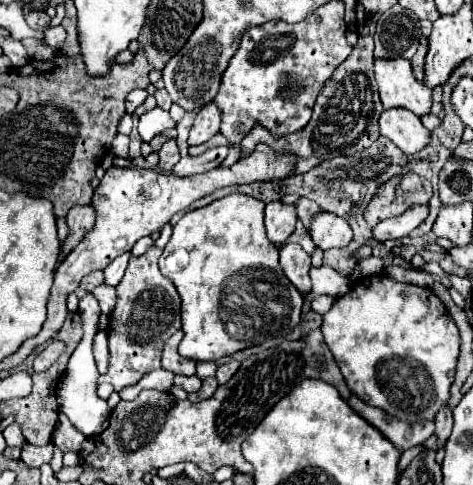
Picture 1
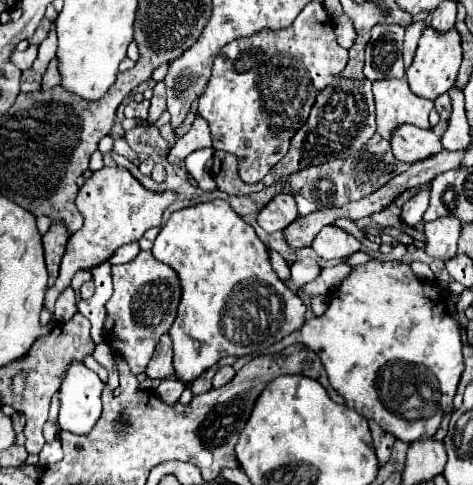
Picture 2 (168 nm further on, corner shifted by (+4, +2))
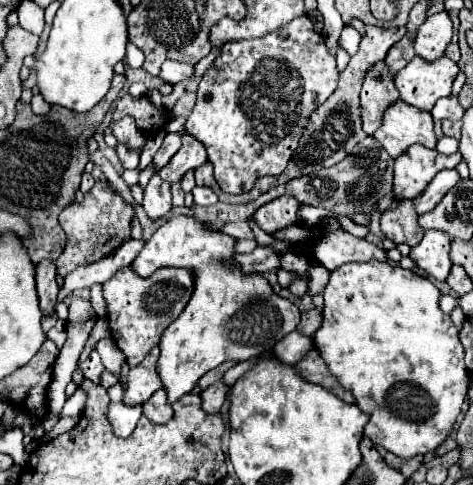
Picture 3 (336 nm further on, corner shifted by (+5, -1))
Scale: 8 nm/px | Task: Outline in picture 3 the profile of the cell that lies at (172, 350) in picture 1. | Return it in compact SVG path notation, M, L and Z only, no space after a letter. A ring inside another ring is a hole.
M159 347L151 349L149 355L127 373L127 389L123 385L123 403L125 405L143 405L149 401L149 397L161 389L161 379L157 375L157 359L159 359Z

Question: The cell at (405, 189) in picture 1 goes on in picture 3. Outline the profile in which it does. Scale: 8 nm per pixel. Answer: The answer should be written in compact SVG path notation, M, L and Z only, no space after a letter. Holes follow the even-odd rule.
M401 201L395 209L387 209L381 215L381 231L393 243L407 243L409 247L415 247L425 233L421 231L417 217L413 201Z

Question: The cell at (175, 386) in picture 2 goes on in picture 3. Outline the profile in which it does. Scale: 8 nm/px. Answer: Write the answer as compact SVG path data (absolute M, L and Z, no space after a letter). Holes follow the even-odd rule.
M159 389L153 393L153 397L143 405L143 415L161 425L161 423L167 423L171 417L173 417L173 409L171 405L167 403L167 395L165 395L165 389Z

